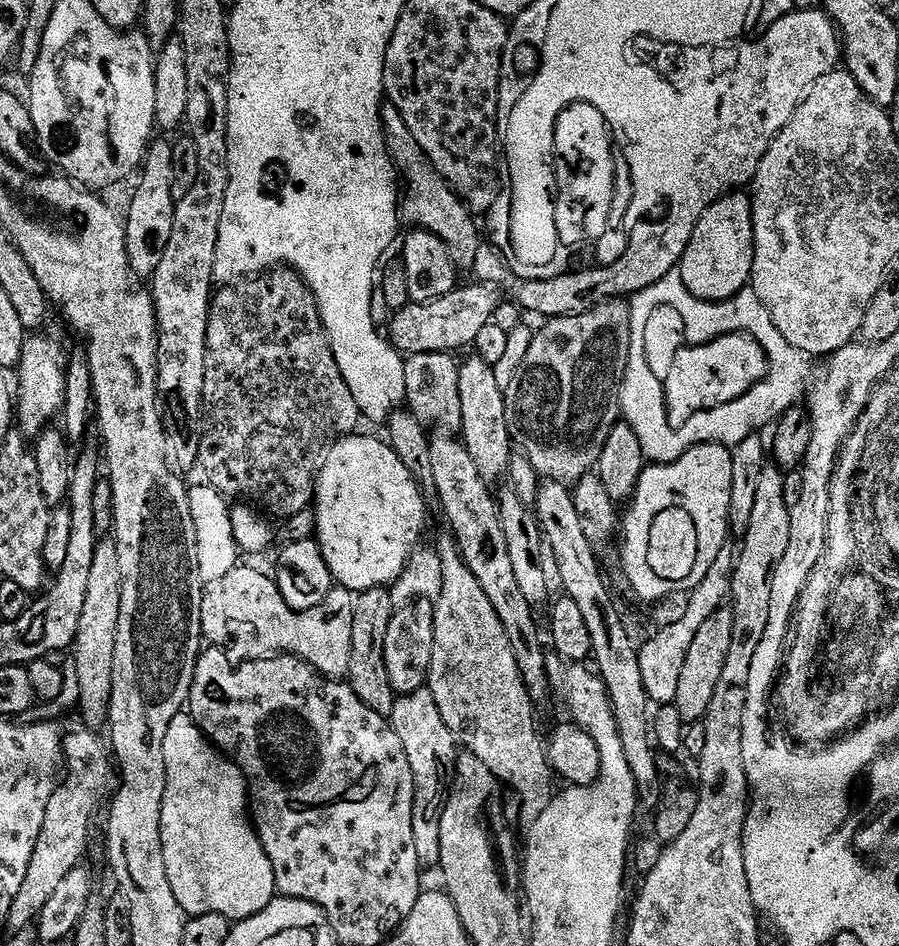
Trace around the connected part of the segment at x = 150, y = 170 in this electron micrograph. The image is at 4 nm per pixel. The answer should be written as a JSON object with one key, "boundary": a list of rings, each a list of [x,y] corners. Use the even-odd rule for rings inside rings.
{"boundary":[[[159,140],[149,147],[142,171],[139,173],[141,176],[136,184],[136,193],[128,204],[128,216],[126,215],[124,220],[126,248],[132,274],[136,278],[151,278],[156,273],[166,254],[166,242],[170,242],[170,233],[174,231],[174,210],[177,202],[172,196],[174,154],[169,141]]]}

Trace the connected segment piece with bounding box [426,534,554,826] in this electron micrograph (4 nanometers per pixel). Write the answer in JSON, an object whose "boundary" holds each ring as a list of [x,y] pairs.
{"boundary":[[[445,534],[434,549],[442,561],[442,590],[434,600],[436,613],[432,616],[431,631],[434,632],[434,658],[428,671],[427,687],[434,694],[434,702],[438,702],[438,714],[442,714],[442,722],[451,730],[452,735],[467,751],[472,752],[501,782],[501,785],[513,788],[520,797],[520,818],[530,826],[550,806],[554,795],[552,780],[554,773],[548,763],[545,741],[536,733],[536,720],[532,717],[534,705],[528,697],[526,686],[520,677],[518,662],[514,658],[514,650],[510,646],[510,638],[506,638],[506,630],[494,614],[494,606],[490,606],[490,598],[482,586],[478,586],[478,578],[470,574],[466,562],[460,559],[460,546],[456,537]]]}

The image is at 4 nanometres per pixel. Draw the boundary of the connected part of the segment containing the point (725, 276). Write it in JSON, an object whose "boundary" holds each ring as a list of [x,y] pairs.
{"boundary":[[[737,190],[715,200],[698,218],[690,246],[682,254],[678,271],[686,290],[694,298],[715,302],[729,300],[749,287],[754,266],[754,226],[752,201],[743,191]]]}

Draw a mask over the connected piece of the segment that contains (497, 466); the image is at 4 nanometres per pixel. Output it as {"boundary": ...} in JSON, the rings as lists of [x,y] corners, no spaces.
{"boundary":[[[470,356],[470,359],[460,364],[458,388],[463,420],[461,437],[470,451],[470,456],[474,458],[478,474],[481,474],[483,480],[489,484],[495,484],[507,475],[514,452],[514,441],[506,422],[503,388],[498,386],[493,365],[477,356]]]}

